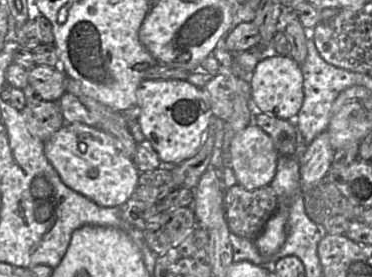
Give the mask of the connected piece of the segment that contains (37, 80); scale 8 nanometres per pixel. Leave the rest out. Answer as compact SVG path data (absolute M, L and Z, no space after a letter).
M35 65L28 70L28 81L44 101L56 101L67 92L66 74L60 67Z

